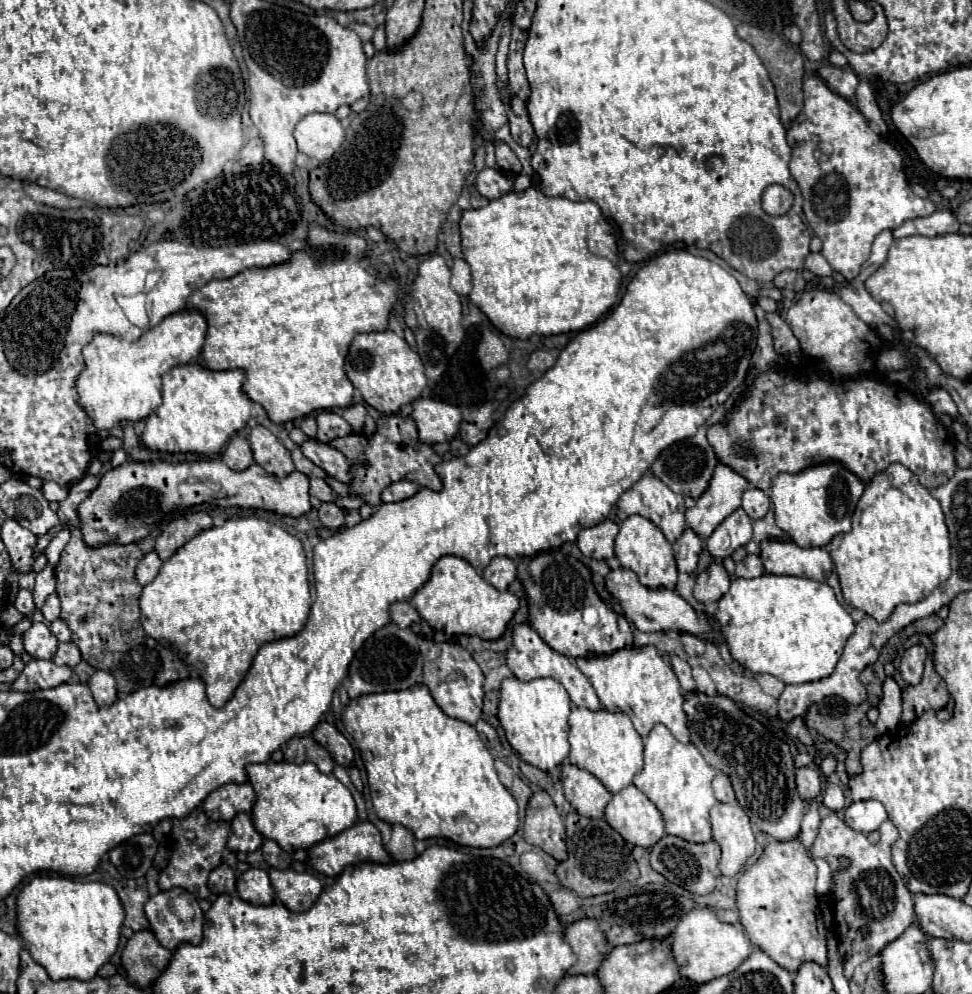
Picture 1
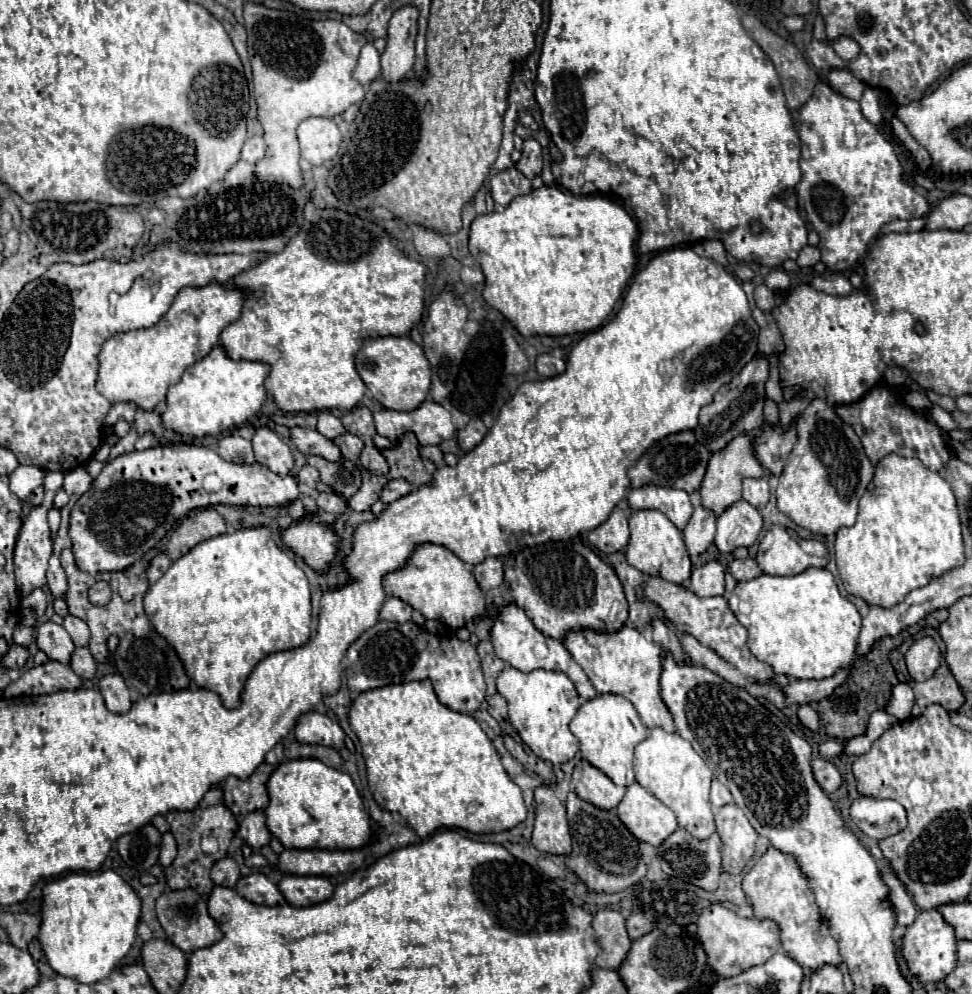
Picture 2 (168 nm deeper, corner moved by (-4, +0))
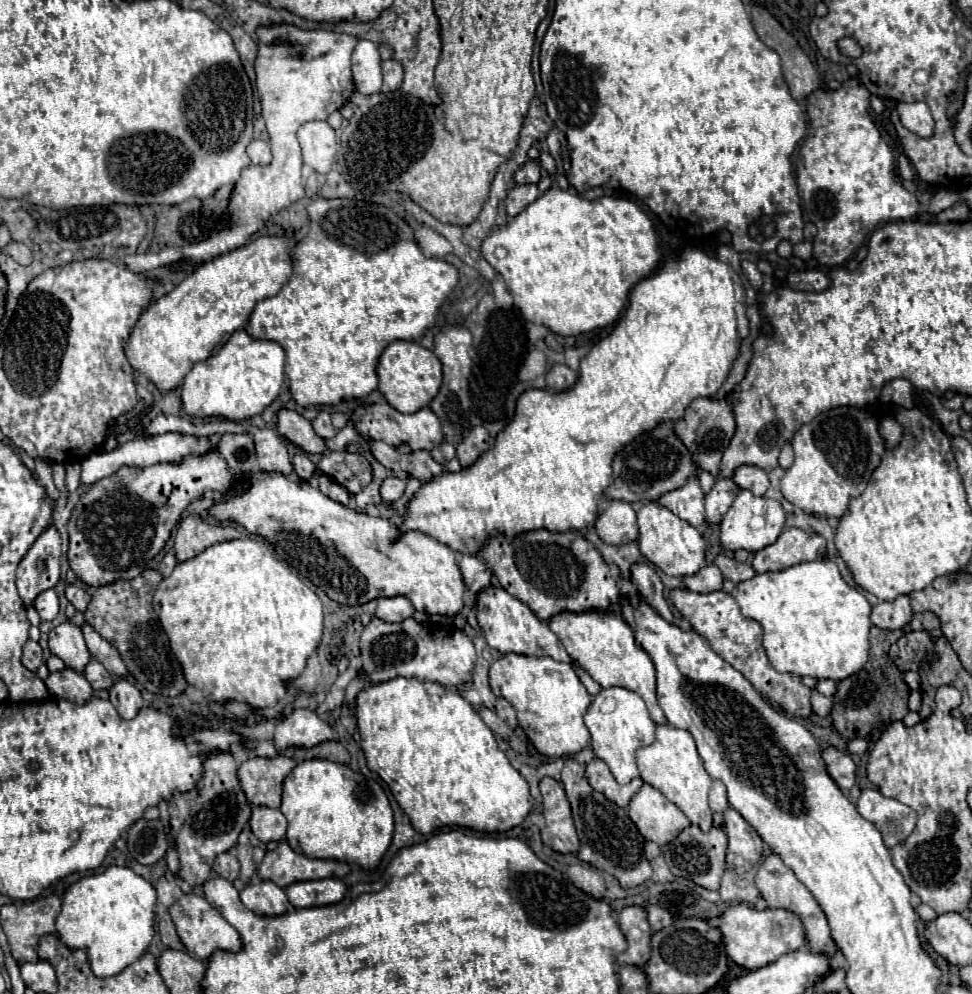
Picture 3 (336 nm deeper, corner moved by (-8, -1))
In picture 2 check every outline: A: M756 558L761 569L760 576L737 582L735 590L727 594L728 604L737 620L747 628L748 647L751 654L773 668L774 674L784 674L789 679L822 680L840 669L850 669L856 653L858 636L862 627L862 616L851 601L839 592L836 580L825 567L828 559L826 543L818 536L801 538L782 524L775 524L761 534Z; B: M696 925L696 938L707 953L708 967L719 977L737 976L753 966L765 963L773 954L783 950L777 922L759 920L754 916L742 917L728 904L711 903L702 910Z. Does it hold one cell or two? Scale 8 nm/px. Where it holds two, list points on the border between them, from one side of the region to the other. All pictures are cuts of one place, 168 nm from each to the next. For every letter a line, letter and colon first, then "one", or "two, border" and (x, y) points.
A: two, border (824, 566), (809, 566), (799, 573), (792, 575), (762, 573)
B: one

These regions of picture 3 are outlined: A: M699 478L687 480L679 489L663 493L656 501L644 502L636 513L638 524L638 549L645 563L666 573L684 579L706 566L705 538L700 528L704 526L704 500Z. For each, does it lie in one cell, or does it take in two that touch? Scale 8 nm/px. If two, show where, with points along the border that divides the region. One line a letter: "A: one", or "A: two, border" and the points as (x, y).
A: two, border (655, 502), (660, 503), (682, 520), (699, 529)

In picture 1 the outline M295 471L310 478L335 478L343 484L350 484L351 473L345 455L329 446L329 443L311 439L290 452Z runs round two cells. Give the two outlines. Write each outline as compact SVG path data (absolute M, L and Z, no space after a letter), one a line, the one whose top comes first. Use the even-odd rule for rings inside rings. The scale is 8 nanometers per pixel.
M316 438L301 444L300 448L305 458L311 460L329 477L335 478L343 484L350 484L350 466L342 452L338 452L337 449L329 446L329 443L317 441Z
M296 447L292 452L290 452L290 454L293 464L295 465L295 471L302 472L302 474L305 474L309 479L314 477L324 479L328 476L328 474L326 474L322 469L315 466L311 460L305 458L300 447Z

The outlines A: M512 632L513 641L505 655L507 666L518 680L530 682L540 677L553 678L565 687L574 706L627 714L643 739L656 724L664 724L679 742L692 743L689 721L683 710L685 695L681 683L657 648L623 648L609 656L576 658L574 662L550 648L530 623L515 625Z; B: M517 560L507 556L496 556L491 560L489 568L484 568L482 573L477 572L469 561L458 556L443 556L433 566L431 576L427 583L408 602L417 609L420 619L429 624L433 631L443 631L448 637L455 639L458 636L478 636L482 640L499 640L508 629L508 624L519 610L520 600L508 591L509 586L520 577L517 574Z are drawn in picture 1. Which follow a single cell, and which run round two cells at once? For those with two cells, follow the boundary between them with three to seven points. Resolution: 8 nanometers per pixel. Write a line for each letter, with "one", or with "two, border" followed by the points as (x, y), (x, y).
A: two, border (575, 662), (576, 667), (587, 678), (604, 708)
B: two, border (482, 573), (495, 587), (507, 590)

